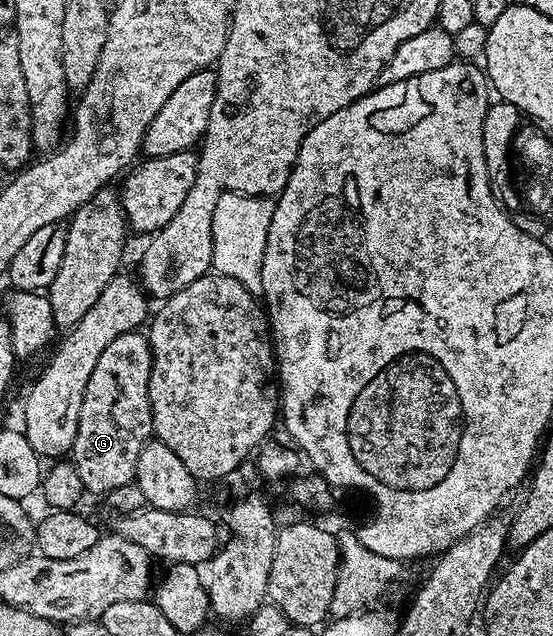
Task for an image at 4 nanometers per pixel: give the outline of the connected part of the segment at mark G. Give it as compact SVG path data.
M142 331L125 333L120 335L120 339L112 339L112 343L104 347L104 355L96 359L96 367L84 391L84 403L80 407L80 423L76 427L76 439L72 450L74 470L80 475L80 483L87 494L104 495L112 491L112 487L124 487L134 481L140 451L144 451L144 447L152 440L154 431L148 395L148 379L151 375L150 339Z

